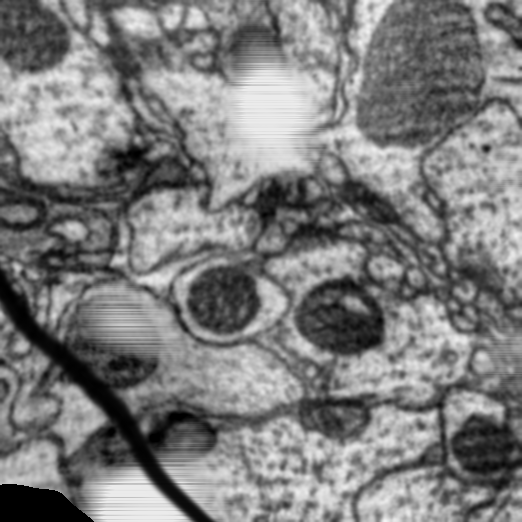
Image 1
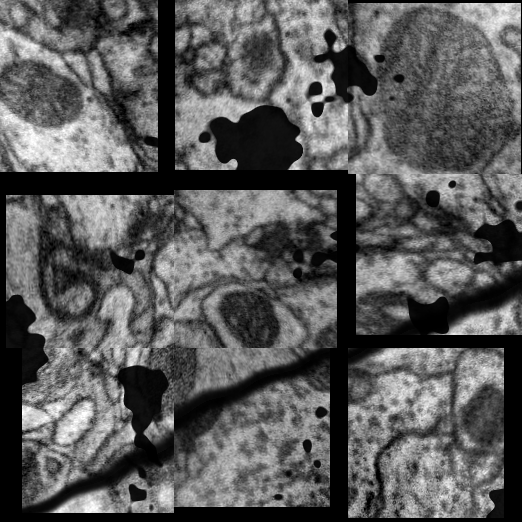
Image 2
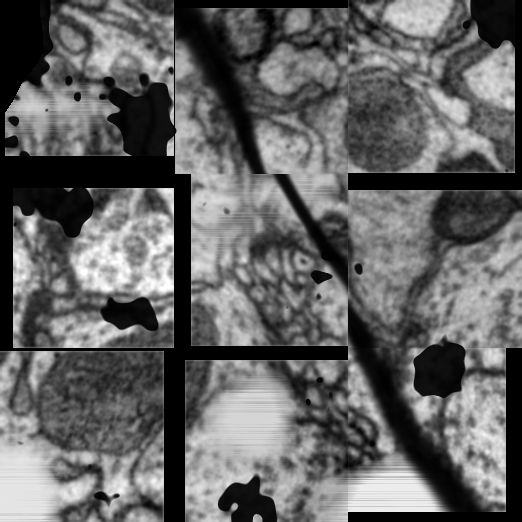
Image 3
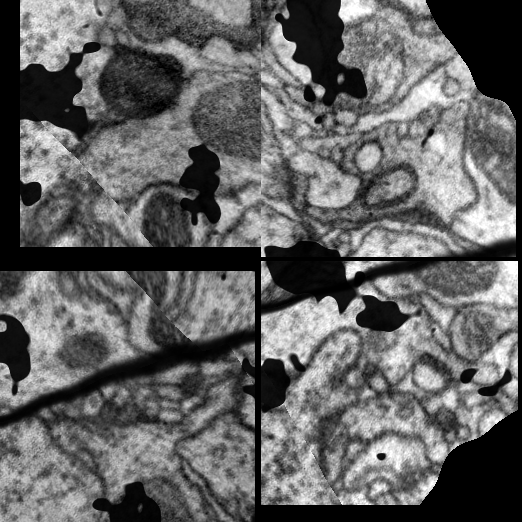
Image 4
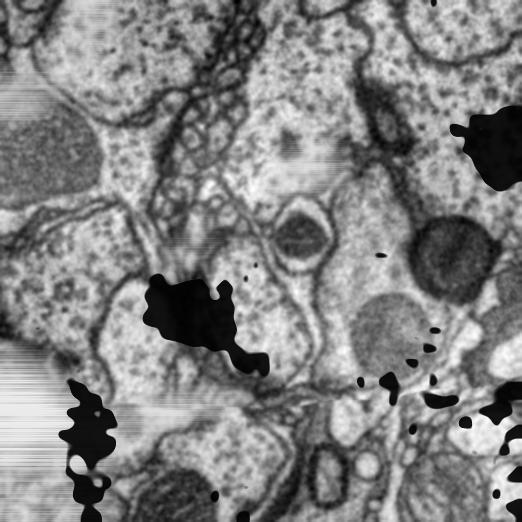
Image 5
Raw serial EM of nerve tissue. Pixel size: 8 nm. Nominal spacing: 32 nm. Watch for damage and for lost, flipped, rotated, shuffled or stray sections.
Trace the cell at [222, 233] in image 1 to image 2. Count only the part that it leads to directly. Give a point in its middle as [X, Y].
[179, 263]

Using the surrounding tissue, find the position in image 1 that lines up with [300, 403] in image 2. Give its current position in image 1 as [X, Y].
[289, 443]

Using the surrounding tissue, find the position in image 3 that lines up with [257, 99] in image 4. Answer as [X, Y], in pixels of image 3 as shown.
[395, 102]

